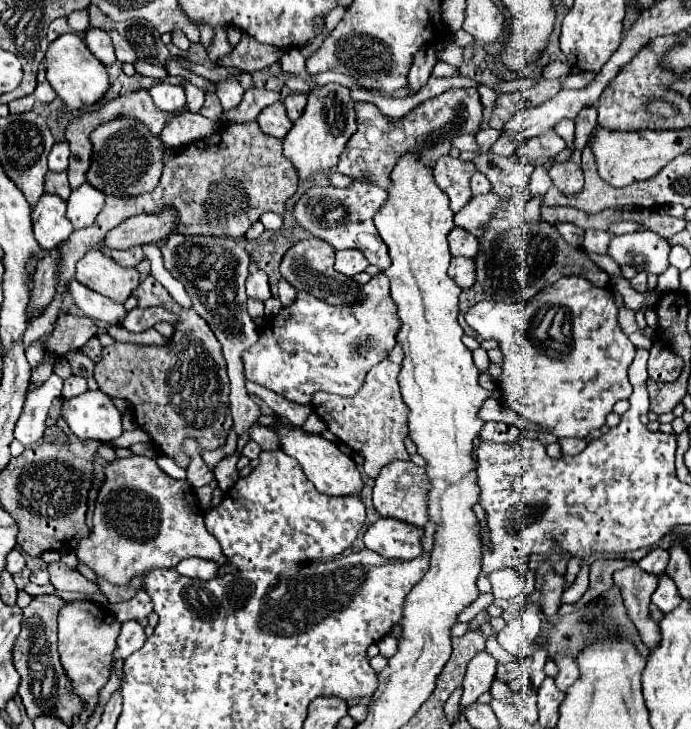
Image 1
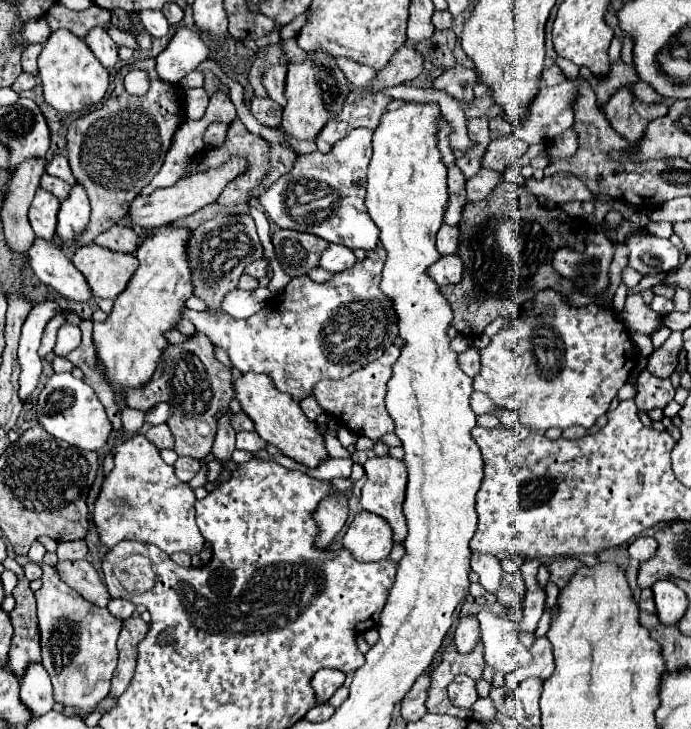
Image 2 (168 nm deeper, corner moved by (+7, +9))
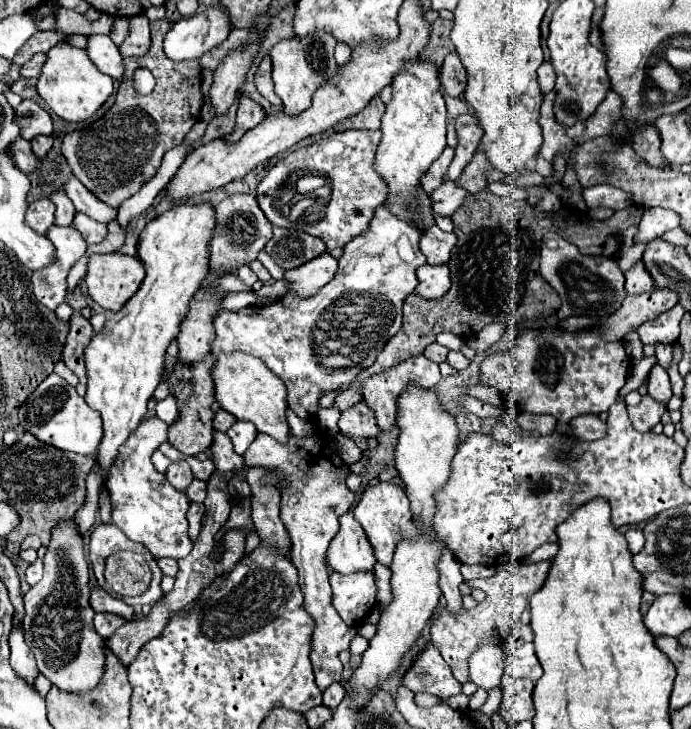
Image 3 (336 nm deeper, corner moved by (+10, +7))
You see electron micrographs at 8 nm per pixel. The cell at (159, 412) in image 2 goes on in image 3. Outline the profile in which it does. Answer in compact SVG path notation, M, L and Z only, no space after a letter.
M166 397L164 401L158 403L158 419L162 419L164 423L172 425L178 417L178 411L176 411L176 399L170 399Z

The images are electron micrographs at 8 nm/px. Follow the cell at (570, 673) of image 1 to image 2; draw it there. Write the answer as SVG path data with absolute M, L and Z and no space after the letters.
M539 637L535 639L535 643L531 645L531 663L523 669L527 673L521 673L521 671L515 671L511 673L513 677L517 677L517 681L525 679L525 677L539 677L539 679L547 679L553 669L555 669L555 663L553 663L553 649L551 649L551 643L547 641L547 637Z

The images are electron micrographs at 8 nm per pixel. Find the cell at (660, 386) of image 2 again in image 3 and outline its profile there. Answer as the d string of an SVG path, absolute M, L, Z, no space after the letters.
M644 395L638 405L628 407L630 421L632 421L634 429L640 431L640 433L652 431L652 427L654 427L656 423L660 423L660 417L662 417L664 411L666 411L666 405L660 403L660 401L656 401L656 399L650 397L650 395Z

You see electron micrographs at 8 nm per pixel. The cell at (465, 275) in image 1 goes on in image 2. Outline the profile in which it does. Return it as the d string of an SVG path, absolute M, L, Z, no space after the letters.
M445 255L429 267L427 275L433 281L437 281L437 285L451 285L451 283L457 283L461 279L461 271L463 271L463 263L459 261L459 257Z

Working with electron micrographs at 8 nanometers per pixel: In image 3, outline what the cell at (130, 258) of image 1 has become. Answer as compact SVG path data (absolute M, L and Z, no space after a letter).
M76 215L74 217L74 225L76 225L76 229L84 235L84 239L86 239L86 243L88 245L98 245L98 243L102 243L104 239L106 239L106 225L104 223L100 223L100 221L94 221L94 219L88 219L86 215Z

